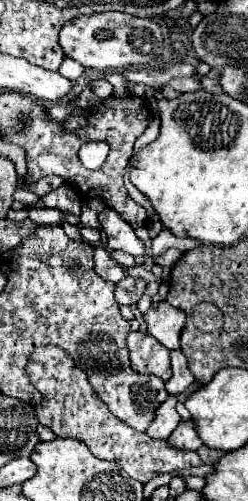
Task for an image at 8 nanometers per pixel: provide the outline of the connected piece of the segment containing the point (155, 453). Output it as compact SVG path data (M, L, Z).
M40 347L32 353L28 361L28 375L34 387L42 393L42 403L34 407L36 419L50 427L56 437L70 437L82 441L96 457L106 459L122 467L132 479L146 483L152 477L168 471L182 471L188 467L202 465L202 459L196 451L180 451L174 449L164 439L152 439L146 433L138 433L126 423L120 423L108 407L98 399L94 389L90 387L82 369L78 369L72 357L60 347Z

